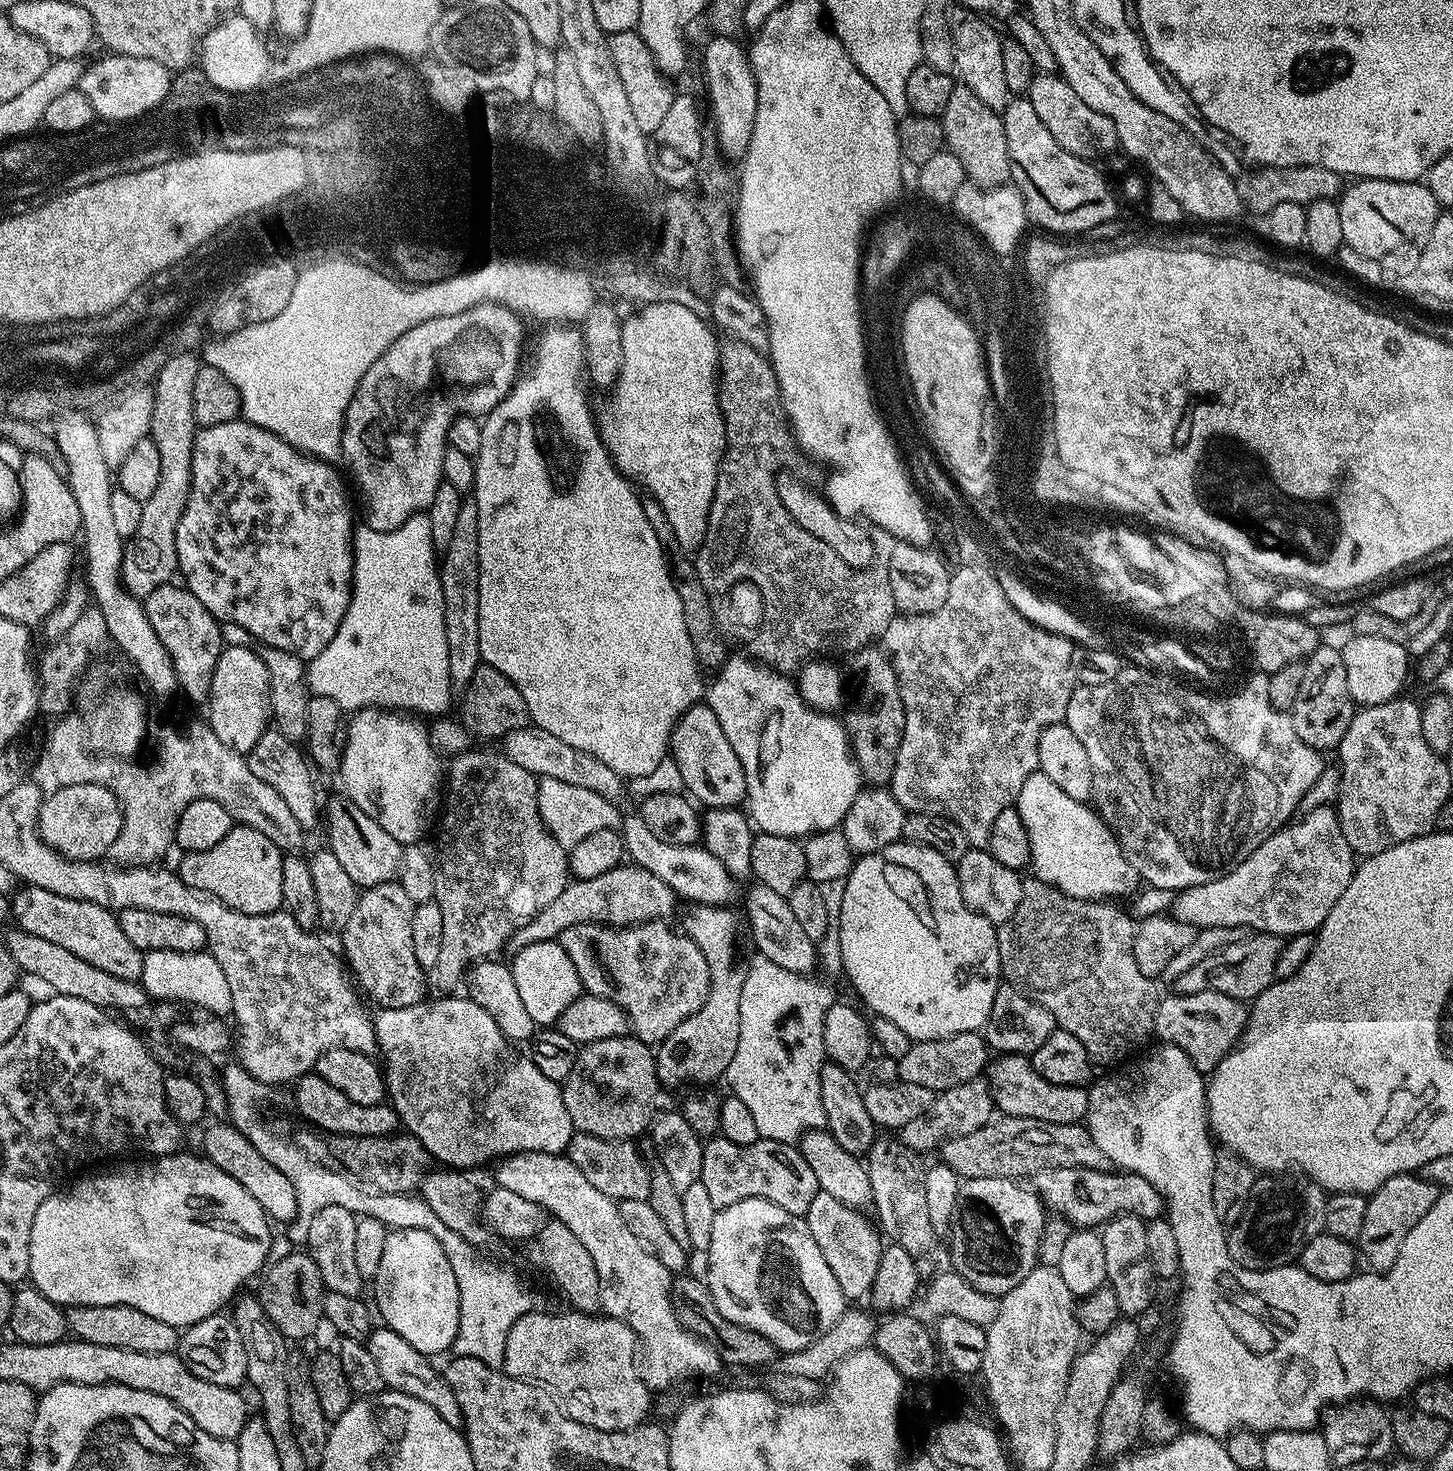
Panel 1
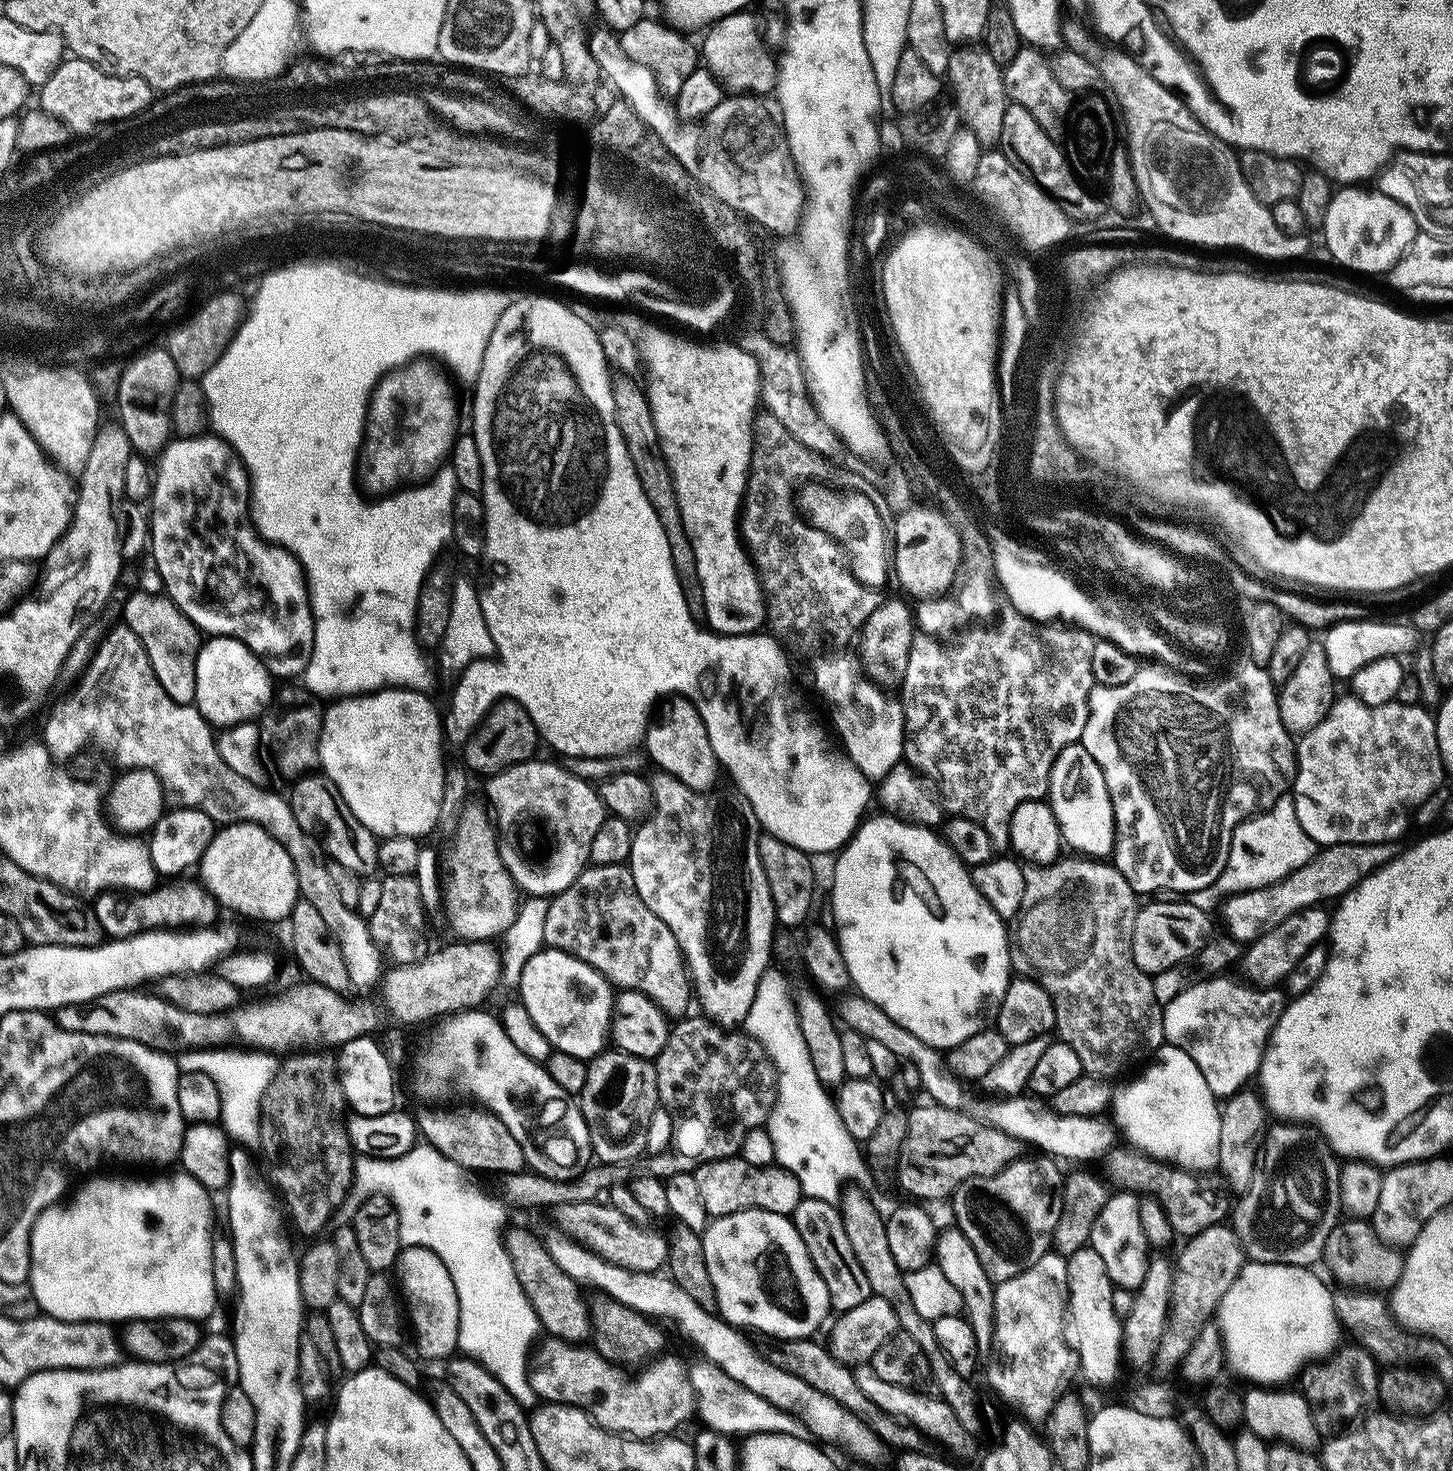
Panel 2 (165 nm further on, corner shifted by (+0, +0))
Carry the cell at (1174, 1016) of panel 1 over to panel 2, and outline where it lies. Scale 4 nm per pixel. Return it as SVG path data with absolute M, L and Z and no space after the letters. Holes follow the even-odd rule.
M1209 978L1190 986L1174 1002L1163 1005L1165 1041L1194 1058L1198 1070L1202 1070L1202 1078L1206 1078L1206 1086L1218 1098L1236 1095L1251 1076L1253 1079L1259 1073L1272 1025L1286 1003L1283 991L1239 988L1224 979Z

